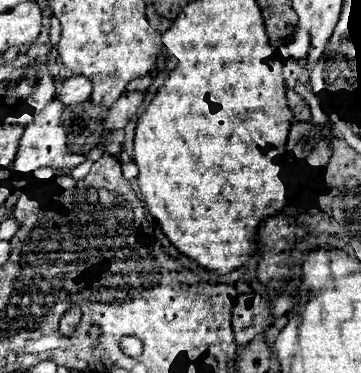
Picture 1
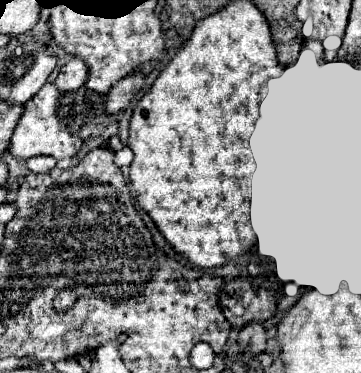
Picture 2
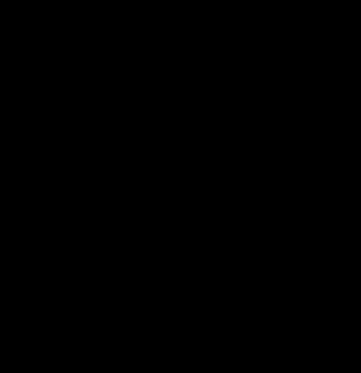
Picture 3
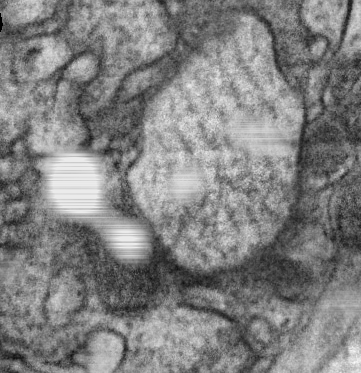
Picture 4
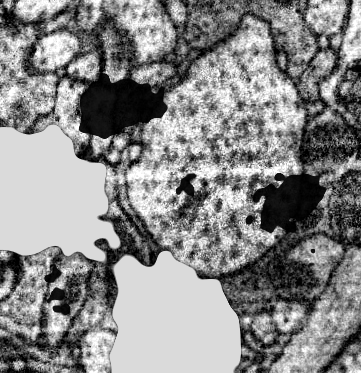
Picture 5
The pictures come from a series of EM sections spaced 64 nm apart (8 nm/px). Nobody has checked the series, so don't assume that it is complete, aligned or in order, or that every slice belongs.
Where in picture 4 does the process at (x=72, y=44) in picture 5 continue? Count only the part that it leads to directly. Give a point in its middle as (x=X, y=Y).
(x=40, y=58)

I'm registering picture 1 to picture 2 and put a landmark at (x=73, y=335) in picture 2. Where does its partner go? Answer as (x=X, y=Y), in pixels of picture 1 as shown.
(x=82, y=347)

